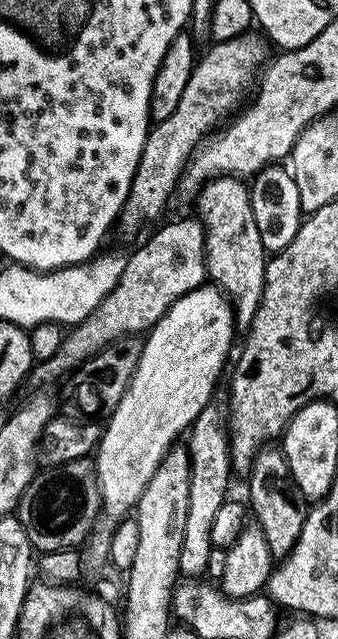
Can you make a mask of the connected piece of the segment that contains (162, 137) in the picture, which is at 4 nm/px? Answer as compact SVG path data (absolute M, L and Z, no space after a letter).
M244 34L232 40L212 43L212 48L196 59L195 68L189 74L189 82L181 94L181 102L177 102L177 110L173 110L167 120L158 121L148 131L131 189L123 204L121 225L125 231L135 232L146 220L160 219L158 216L166 210L175 188L177 192L180 187L183 168L196 148L244 103L239 91L251 79L251 83L256 79L268 59L268 41L262 35L251 35Z

